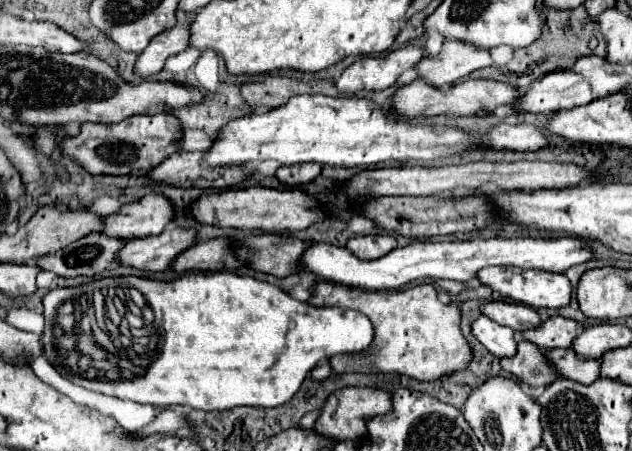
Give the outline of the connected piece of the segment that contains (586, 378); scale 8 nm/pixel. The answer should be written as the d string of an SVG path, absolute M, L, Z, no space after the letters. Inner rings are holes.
M572 348L544 350L544 354L550 366L556 370L556 374L560 374L562 378L568 378L580 384L592 384L600 376L600 362L580 358L574 354Z

